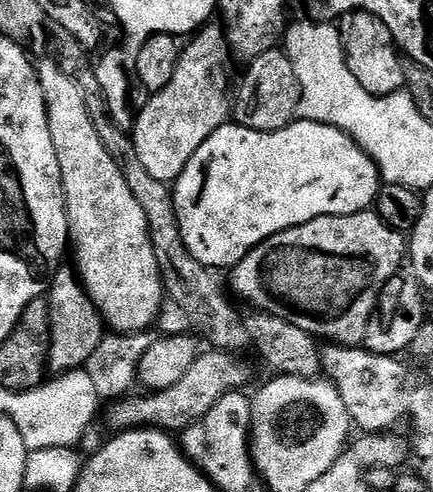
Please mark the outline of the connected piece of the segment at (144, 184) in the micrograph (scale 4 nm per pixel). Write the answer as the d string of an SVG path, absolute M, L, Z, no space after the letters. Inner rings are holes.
M62 33L56 40L54 58L62 73L78 85L82 92L82 99L86 103L88 116L93 122L94 129L98 132L99 140L106 146L114 163L123 169L123 176L130 187L131 193L136 197L146 215L148 235L154 247L154 255L158 260L160 280L164 286L169 302L184 311L188 318L190 331L199 338L204 337L211 348L220 351L240 352L249 346L249 334L246 333L241 315L239 316L231 303L229 296L222 291L221 285L209 268L204 267L194 258L182 241L180 227L177 224L176 206L173 203L172 192L169 184L155 180L143 168L142 161L138 160L137 150L134 149L131 136L113 123L109 117L108 106L102 93L101 82L96 75L97 70L91 67L89 54L84 47L78 44L70 33ZM202 336L202 337L201 337Z

